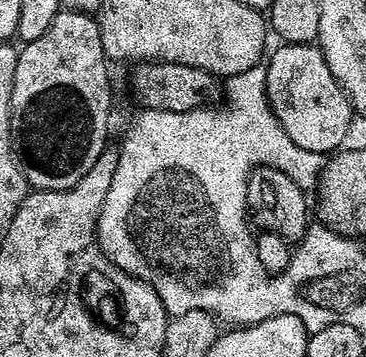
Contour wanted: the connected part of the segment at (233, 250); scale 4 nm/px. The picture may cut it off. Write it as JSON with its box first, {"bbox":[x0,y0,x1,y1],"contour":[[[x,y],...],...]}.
{"bbox":[102,66,271,326],"contour":[[[259,66],[252,70],[244,70],[235,76],[227,76],[224,80],[224,103],[226,109],[223,112],[213,112],[214,108],[205,106],[184,110],[182,113],[173,113],[172,110],[150,109],[143,107],[141,113],[130,124],[130,130],[126,134],[126,141],[120,144],[118,165],[116,166],[116,178],[112,178],[112,186],[108,190],[106,204],[102,207],[102,220],[105,221],[104,232],[115,236],[118,241],[115,244],[105,245],[104,251],[111,257],[115,264],[128,269],[131,276],[137,276],[146,284],[156,290],[156,294],[164,302],[167,313],[171,317],[180,314],[188,314],[188,310],[200,310],[212,312],[223,325],[245,326],[260,323],[266,319],[266,304],[270,304],[270,276],[271,272],[262,264],[262,256],[254,245],[254,236],[250,233],[251,225],[248,223],[248,209],[246,207],[246,191],[248,190],[248,178],[256,168],[263,167],[258,161],[258,140],[260,132],[246,132],[246,124],[250,124],[250,116],[262,112],[262,106],[270,106],[266,98],[266,70]]]}

